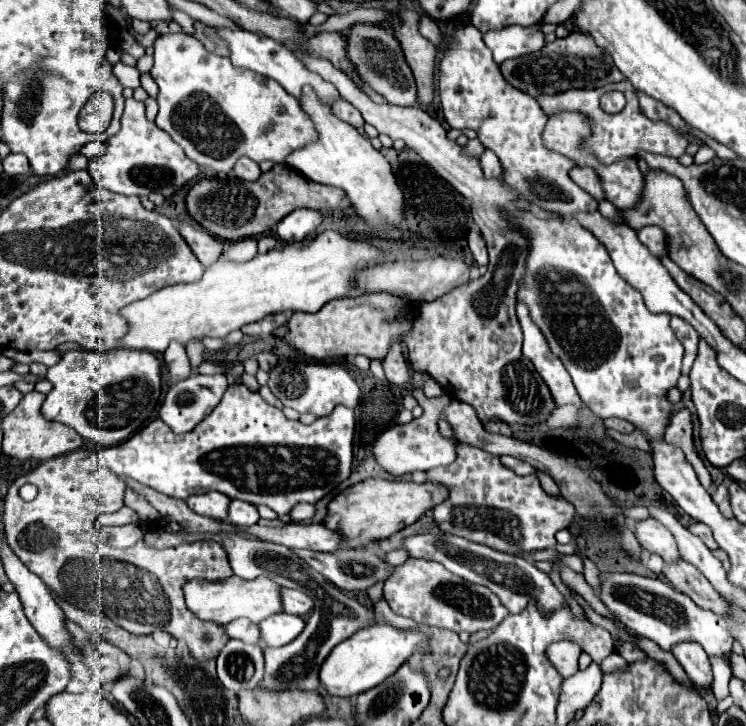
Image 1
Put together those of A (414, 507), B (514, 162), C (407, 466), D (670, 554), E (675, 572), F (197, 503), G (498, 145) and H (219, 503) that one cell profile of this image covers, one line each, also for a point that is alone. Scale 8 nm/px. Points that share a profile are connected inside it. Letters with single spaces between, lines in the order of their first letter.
A
B G
C
D
E
F H

